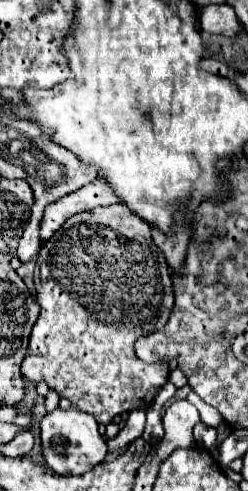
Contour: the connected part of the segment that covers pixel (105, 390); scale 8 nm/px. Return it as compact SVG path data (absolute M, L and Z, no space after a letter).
M113 204L107 208L95 208L89 212L81 212L71 216L47 242L45 246L39 250L37 256L39 262L39 286L35 286L37 290L37 302L41 304L41 314L31 330L31 338L29 338L29 350L27 356L21 364L21 372L27 380L31 382L47 382L51 390L55 390L61 398L71 400L73 406L77 406L77 410L89 412L95 416L95 420L99 424L109 424L117 414L123 412L131 412L137 408L147 408L151 406L155 394L163 388L163 384L169 380L169 364L167 362L157 362L157 364L145 364L143 360L137 358L133 344L139 336L151 334L153 330L159 330L165 326L165 322L169 320L171 308L173 308L173 284L171 284L171 272L169 266L165 262L165 256L161 256L161 250L153 244L151 240L151 228L145 220L141 220L137 214L133 214L125 204Z

